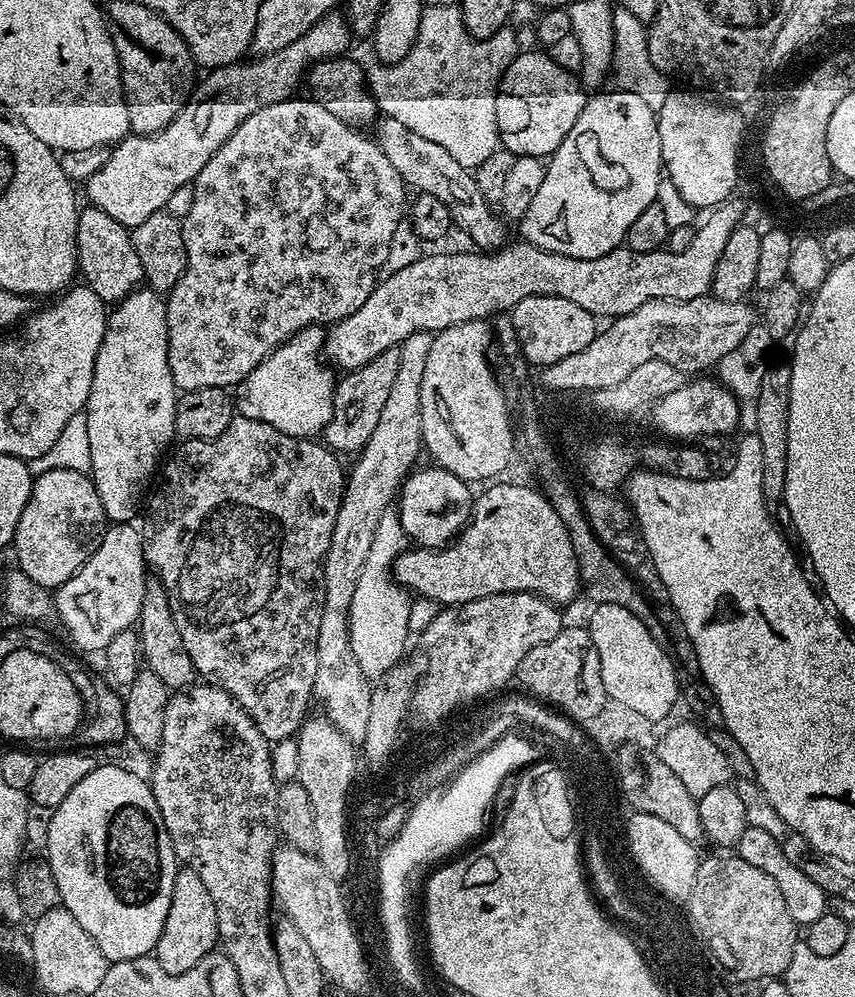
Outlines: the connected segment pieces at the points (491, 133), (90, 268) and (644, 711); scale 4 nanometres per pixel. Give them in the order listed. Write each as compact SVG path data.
M457 5L444 6L428 6L423 9L423 16L420 22L420 30L417 33L417 38L420 39L420 44L417 44L416 50L412 56L408 56L408 60L400 68L393 69L392 72L384 71L384 69L376 68L376 71L367 69L366 84L370 89L371 99L381 109L383 115L390 118L398 118L398 122L402 122L402 126L406 126L406 130L412 130L414 134L420 134L422 138L426 138L426 142L436 142L438 146L442 146L442 150L446 150L446 154L450 154L450 158L458 161L462 167L469 170L475 170L480 164L486 162L486 158L490 158L498 149L500 144L500 132L496 128L496 94L497 88L501 80L504 78L504 72L509 66L516 61L518 55L518 47L516 48L516 36L511 32L511 27L505 26L499 28L490 38L485 40L475 40L464 25L464 19Z
M91 206L81 207L79 213L76 235L76 262L79 275L84 275L83 283L90 290L94 290L94 294L98 294L100 300L119 301L125 293L135 289L144 280L142 262L138 262L138 254L134 254L129 229L114 222L110 214Z
M597 603L595 607L586 627L592 636L594 650L598 650L602 686L610 698L622 702L627 709L659 722L680 696L680 684L676 681L677 665L669 649L662 649L654 642L643 619L639 615L636 617L631 607L605 603Z

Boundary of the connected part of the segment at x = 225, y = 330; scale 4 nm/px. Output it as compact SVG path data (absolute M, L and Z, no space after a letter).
M313 98L299 100L283 100L274 102L274 106L266 106L250 118L246 118L230 134L230 138L217 152L212 155L210 162L202 166L192 184L194 190L194 206L190 206L190 214L182 221L184 230L184 273L178 278L171 292L167 293L168 306L168 361L170 374L177 389L189 392L199 388L231 389L239 385L258 365L265 356L272 355L274 348L280 347L289 334L301 326L331 326L337 320L345 320L366 298L378 283L377 272L380 263L387 256L391 236L400 221L406 216L406 185L404 180L394 170L390 158L382 154L375 139L363 136L362 131L330 114L330 111Z

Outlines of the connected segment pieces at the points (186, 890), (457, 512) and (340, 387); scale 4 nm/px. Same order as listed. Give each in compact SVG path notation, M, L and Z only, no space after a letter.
M181 867L174 878L174 894L170 894L170 910L166 914L164 929L154 949L156 959L160 961L162 970L177 976L198 966L202 958L212 955L219 940L218 914L210 890L206 890L202 878L198 878L192 868Z
M431 466L413 471L400 486L398 519L405 537L413 545L421 548L441 549L452 543L472 518L474 492L471 492L469 481L450 474L445 468Z
M399 347L387 348L361 368L341 375L341 380L339 377L336 393L332 396L332 417L322 433L323 443L333 452L356 454L366 446L370 434L374 434L378 426L378 418L382 418L382 406L386 406L386 398L390 398L390 389L398 374L399 357Z

